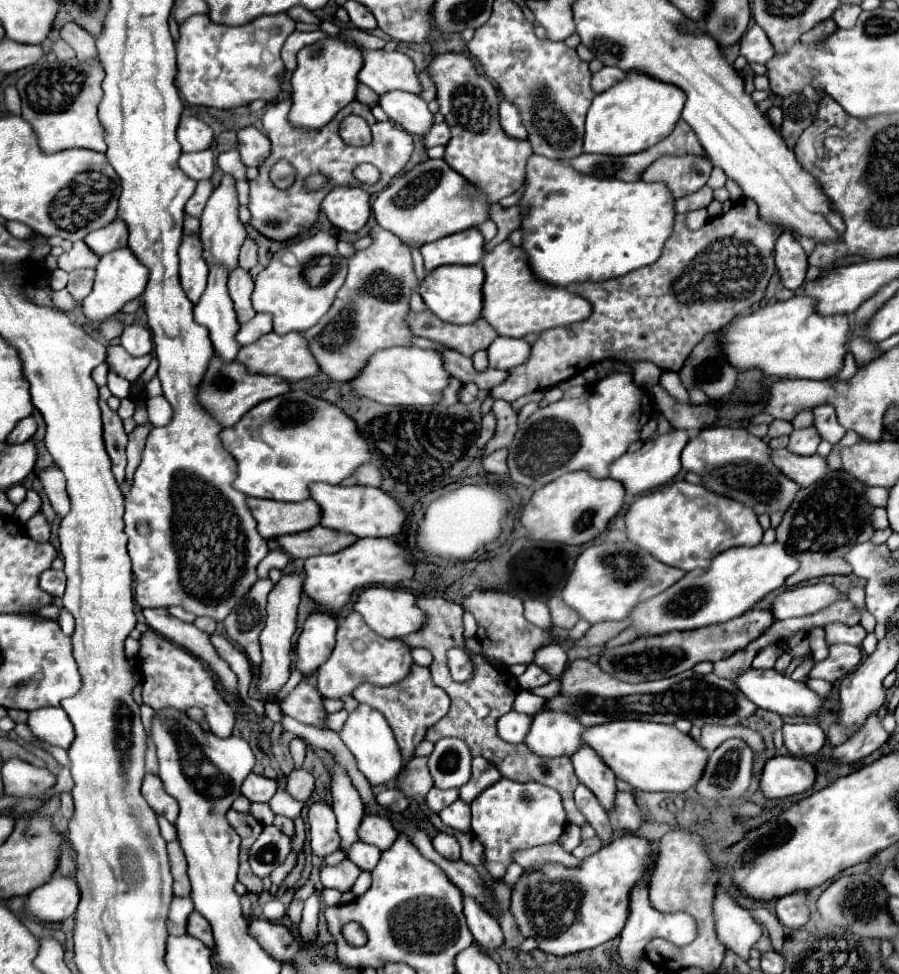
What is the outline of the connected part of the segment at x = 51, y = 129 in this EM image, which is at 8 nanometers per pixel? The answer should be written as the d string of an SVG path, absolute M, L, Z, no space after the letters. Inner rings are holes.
M71 59L67 63L41 61L17 81L17 91L23 101L21 117L33 127L43 153L57 153L73 147L99 153L107 151L103 127L97 119L97 105L103 99L103 77L105 73L99 63L81 63L79 59Z

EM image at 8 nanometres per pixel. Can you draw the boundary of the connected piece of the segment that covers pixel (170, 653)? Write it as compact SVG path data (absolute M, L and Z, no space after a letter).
M153 631L143 633L141 637L141 673L143 673L143 703L151 705L153 709L163 707L177 707L187 711L189 707L199 707L205 711L209 727L219 737L229 737L235 725L235 707L231 707L217 691L215 681L207 667L193 657L187 649L169 643L169 639L163 639L161 635L155 635Z

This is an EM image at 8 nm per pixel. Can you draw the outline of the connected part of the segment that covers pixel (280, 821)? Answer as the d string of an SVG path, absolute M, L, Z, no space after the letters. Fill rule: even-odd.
M275 815L275 819L273 819L273 825L275 825L277 829L281 829L283 833L287 833L289 837L293 837L293 833L295 833L293 821L291 821L289 817L283 817L283 815Z

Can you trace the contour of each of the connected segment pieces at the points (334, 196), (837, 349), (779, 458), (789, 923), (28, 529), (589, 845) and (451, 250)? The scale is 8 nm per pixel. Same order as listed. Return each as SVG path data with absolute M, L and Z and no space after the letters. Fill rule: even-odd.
M333 187L321 201L321 211L327 215L333 227L355 233L371 215L369 193L361 187Z
M793 297L787 301L767 303L755 309L749 315L733 319L727 325L727 333L723 333L723 349L727 349L727 359L737 369L759 367L765 377L781 377L781 379L831 379L843 369L843 359L847 353L847 337L849 337L849 317L847 315L821 315L815 309L815 299L811 297Z
M779 449L779 451L771 451L771 459L775 461L775 465L779 465L779 469L783 469L783 473L787 473L787 477L791 477L801 487L817 483L829 473L825 457L819 455L801 457L791 453L789 449Z
M807 891L783 895L783 899L777 901L775 909L779 921L789 929L801 929L811 917L811 911L807 907Z
M35 513L35 515L25 523L25 533L27 533L33 541L37 541L37 543L49 541L49 531L51 531L51 527L49 527L47 519L43 517L43 513Z
M593 837L593 839L587 839L587 841L583 841L579 847L575 847L571 853L573 853L573 857L577 857L577 859L587 859L591 853L597 853L601 849L601 845L599 845L599 839L597 837Z
M477 227L447 235L439 241L421 247L425 269L437 269L439 265L475 265L483 259L483 235Z

